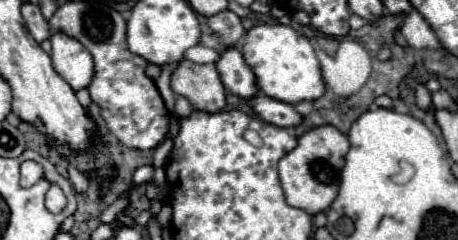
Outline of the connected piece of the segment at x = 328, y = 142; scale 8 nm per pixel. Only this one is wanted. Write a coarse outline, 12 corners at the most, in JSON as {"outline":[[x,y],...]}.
{"outline":[[335,126],[299,136],[279,160],[287,204],[325,212],[349,138]]}

